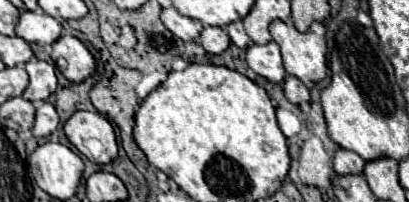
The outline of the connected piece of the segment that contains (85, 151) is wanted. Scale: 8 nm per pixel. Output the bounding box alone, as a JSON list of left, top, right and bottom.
[64,112,118,164]

